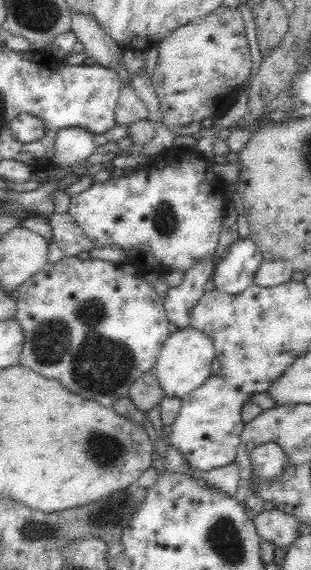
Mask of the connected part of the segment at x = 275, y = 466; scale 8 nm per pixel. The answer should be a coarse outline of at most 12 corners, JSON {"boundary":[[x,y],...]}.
{"boundary":[[275,442],[250,453],[257,478],[279,477],[287,456]]}

